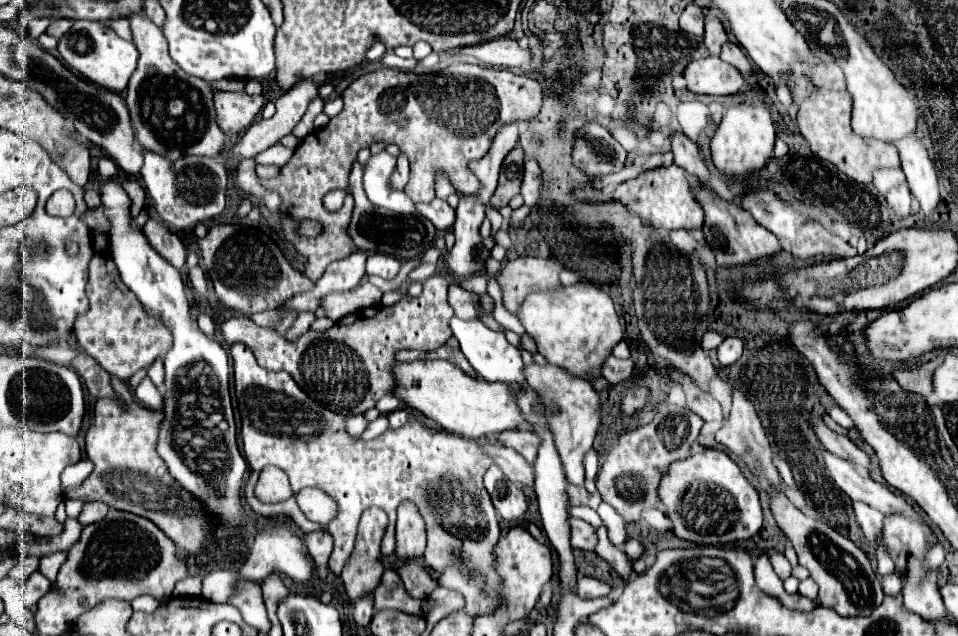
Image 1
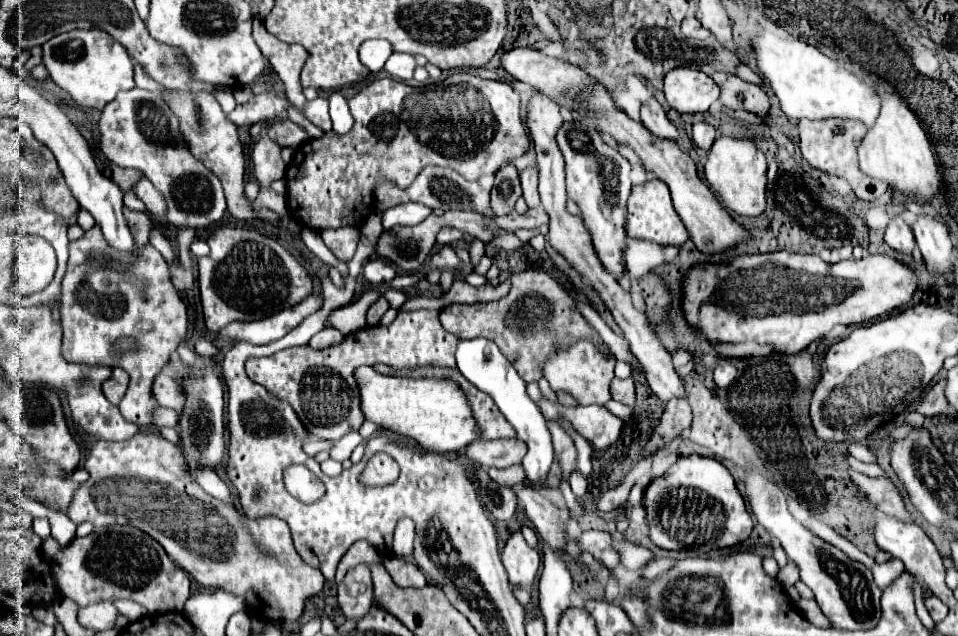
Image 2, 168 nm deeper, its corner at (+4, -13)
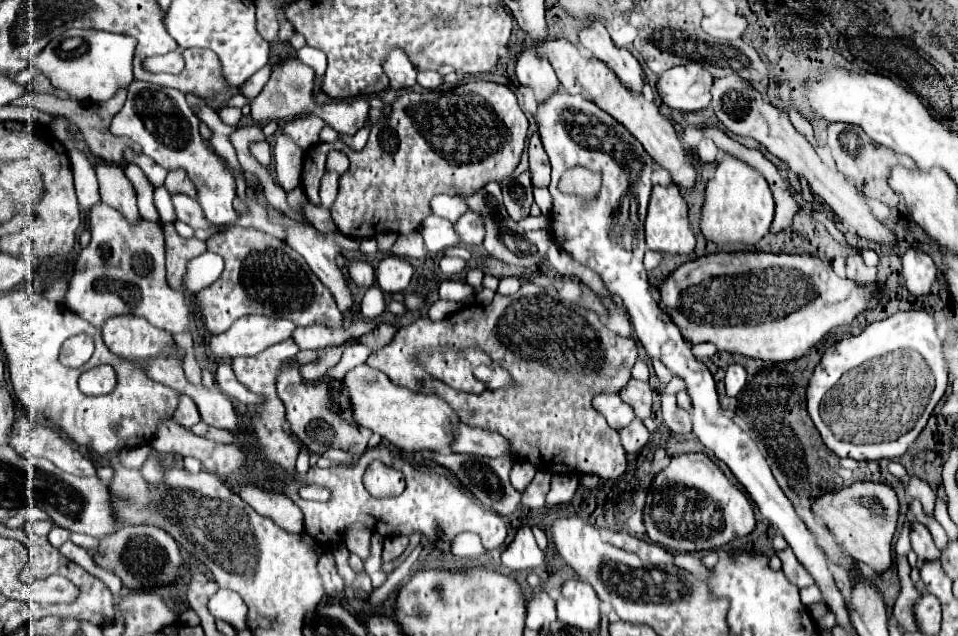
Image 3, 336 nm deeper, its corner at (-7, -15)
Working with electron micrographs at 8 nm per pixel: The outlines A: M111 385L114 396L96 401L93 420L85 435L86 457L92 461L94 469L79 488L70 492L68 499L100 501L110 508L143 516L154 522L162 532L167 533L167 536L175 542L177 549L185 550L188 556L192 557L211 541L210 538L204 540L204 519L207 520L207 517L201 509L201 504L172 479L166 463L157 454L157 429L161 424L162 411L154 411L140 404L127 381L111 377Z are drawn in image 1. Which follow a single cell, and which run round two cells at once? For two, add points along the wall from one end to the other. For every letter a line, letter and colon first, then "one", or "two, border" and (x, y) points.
A: one

